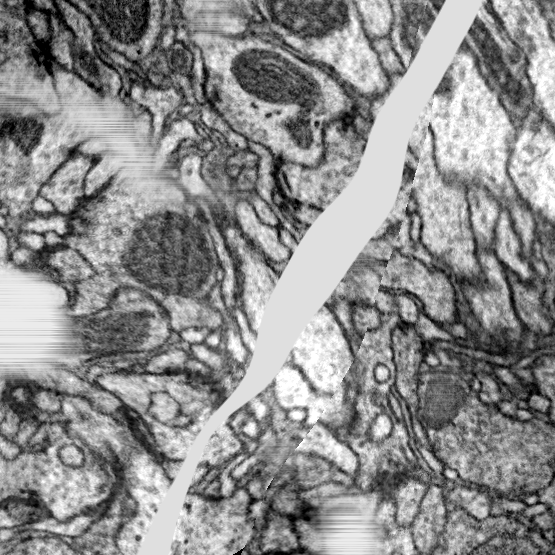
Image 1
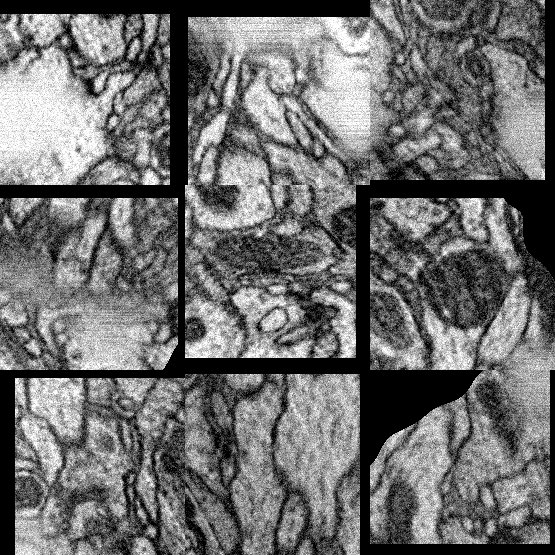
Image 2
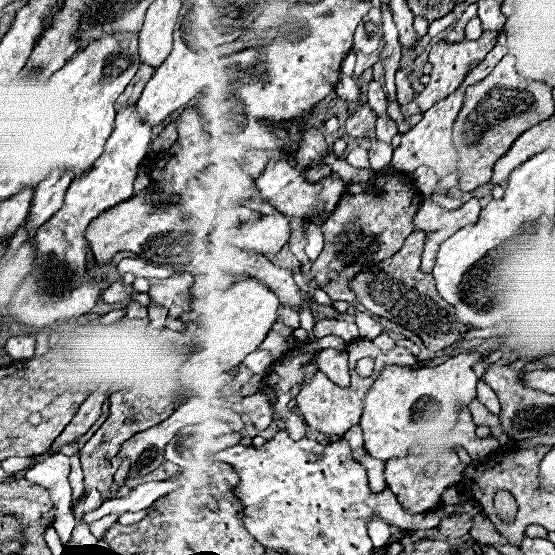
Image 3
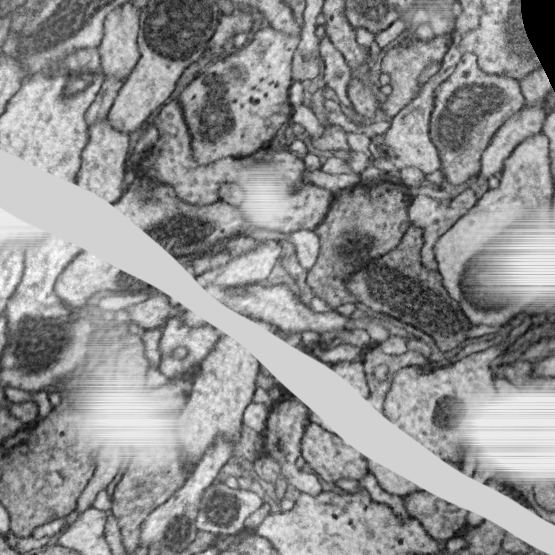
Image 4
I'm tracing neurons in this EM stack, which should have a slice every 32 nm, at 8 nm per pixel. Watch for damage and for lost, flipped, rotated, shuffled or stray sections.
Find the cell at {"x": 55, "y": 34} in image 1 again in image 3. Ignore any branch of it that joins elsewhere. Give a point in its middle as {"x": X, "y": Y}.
{"x": 474, "y": 30}

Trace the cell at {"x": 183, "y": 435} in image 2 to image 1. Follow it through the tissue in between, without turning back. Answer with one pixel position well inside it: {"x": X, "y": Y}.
{"x": 486, "y": 449}

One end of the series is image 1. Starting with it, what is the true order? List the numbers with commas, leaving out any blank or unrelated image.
1, 2, 3, 4

